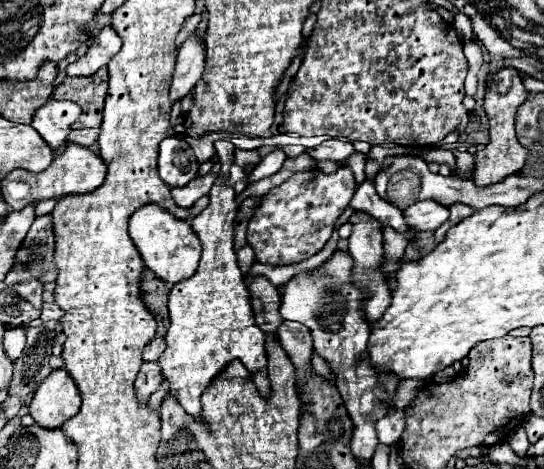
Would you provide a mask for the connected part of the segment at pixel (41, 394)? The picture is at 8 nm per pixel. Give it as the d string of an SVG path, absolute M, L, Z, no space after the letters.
M56 369L34 393L30 415L44 429L58 429L80 411L80 391L66 369Z

